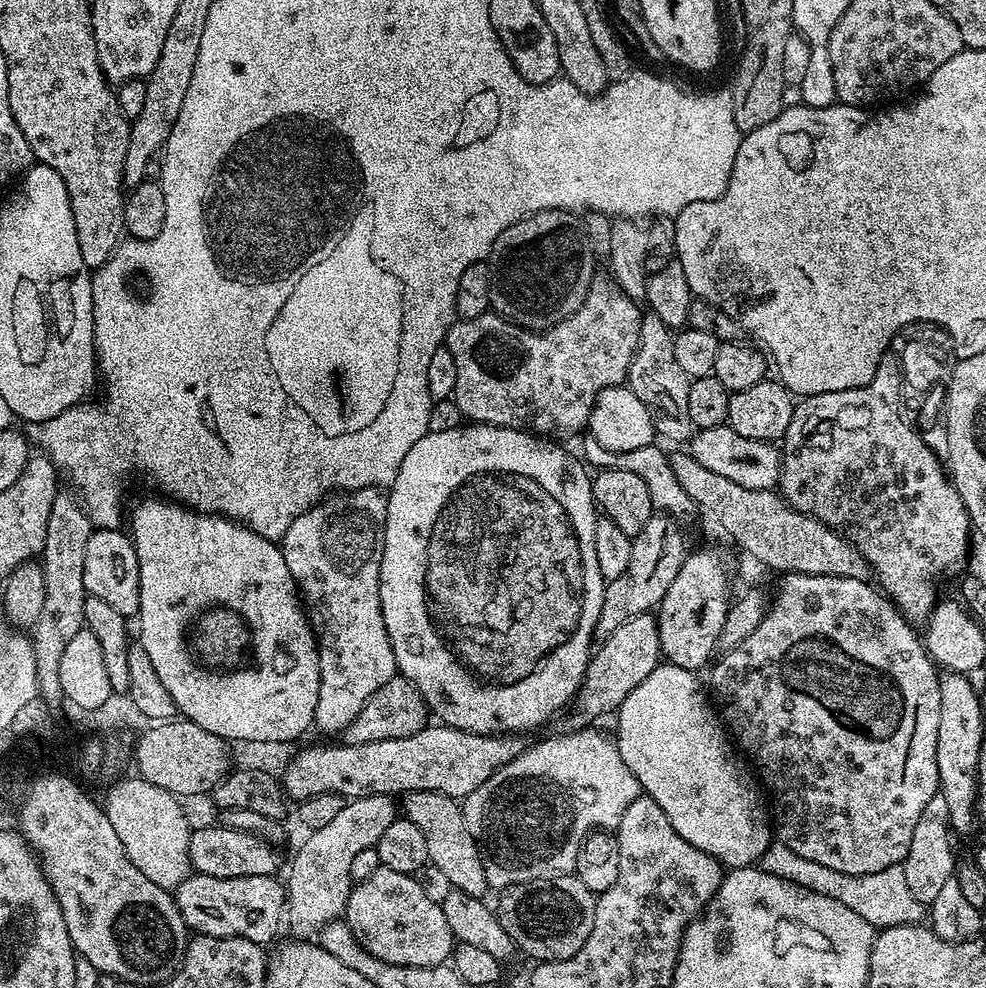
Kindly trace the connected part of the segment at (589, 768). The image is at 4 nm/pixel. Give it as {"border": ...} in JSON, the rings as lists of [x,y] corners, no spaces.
{"border":[[[589,726],[581,732],[564,732],[537,744],[529,743],[514,762],[502,766],[478,790],[463,797],[465,824],[480,851],[489,889],[503,890],[545,876],[573,875],[582,842],[591,832],[615,830],[626,806],[642,794],[638,778],[622,762],[619,747],[596,730]]]}

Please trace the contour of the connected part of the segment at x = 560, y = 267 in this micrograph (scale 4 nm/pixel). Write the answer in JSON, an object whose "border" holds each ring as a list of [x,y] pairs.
{"border":[[[551,208],[530,214],[502,230],[486,263],[492,269],[491,311],[521,328],[543,330],[570,318],[588,297],[594,253],[589,233],[575,212]]]}

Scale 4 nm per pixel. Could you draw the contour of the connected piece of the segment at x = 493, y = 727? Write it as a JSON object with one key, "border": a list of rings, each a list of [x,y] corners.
{"border":[[[475,422],[461,423],[454,430],[438,430],[428,432],[406,453],[402,458],[402,466],[394,478],[394,482],[387,489],[388,505],[386,506],[386,526],[384,527],[384,549],[382,550],[382,566],[380,567],[380,601],[382,602],[382,618],[386,622],[386,634],[390,634],[390,646],[394,646],[394,658],[396,659],[396,671],[412,683],[420,691],[420,696],[428,704],[429,713],[439,723],[448,724],[451,728],[466,730],[474,734],[528,734],[531,728],[544,724],[552,715],[563,713],[571,705],[576,691],[588,669],[588,655],[590,647],[588,643],[594,640],[598,614],[602,610],[602,598],[606,581],[602,578],[602,570],[598,570],[598,554],[594,551],[594,526],[598,519],[596,501],[592,499],[592,476],[589,469],[579,459],[575,460],[564,448],[559,448],[559,443],[551,439],[525,432],[518,428],[500,428],[496,424],[477,424]]]}

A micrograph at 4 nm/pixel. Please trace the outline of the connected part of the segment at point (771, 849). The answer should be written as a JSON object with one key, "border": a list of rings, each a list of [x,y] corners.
{"border":[[[777,840],[769,844],[756,864],[764,873],[794,882],[795,885],[813,890],[816,894],[823,894],[826,898],[834,898],[835,901],[849,907],[854,914],[861,915],[866,922],[870,922],[872,927],[878,930],[898,925],[918,924],[926,916],[926,906],[914,898],[910,886],[907,885],[903,865],[895,864],[875,874],[845,874],[795,854],[794,850],[790,850],[785,843]]]}

